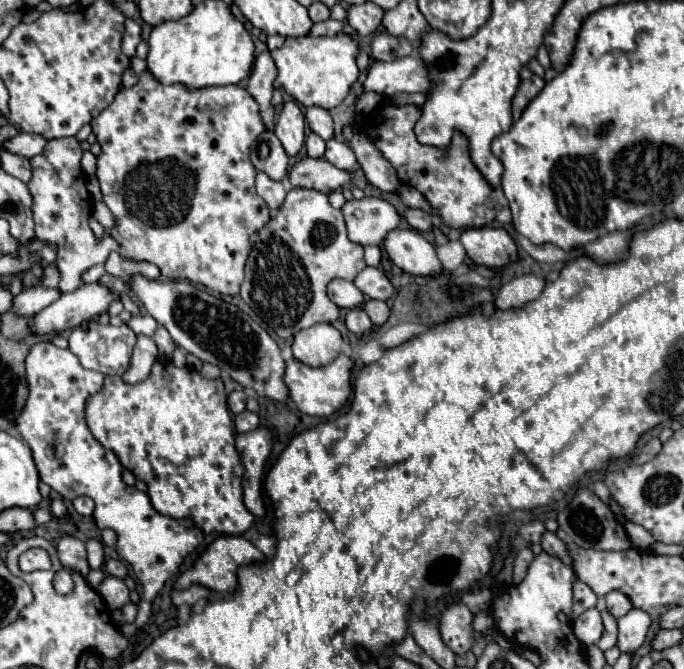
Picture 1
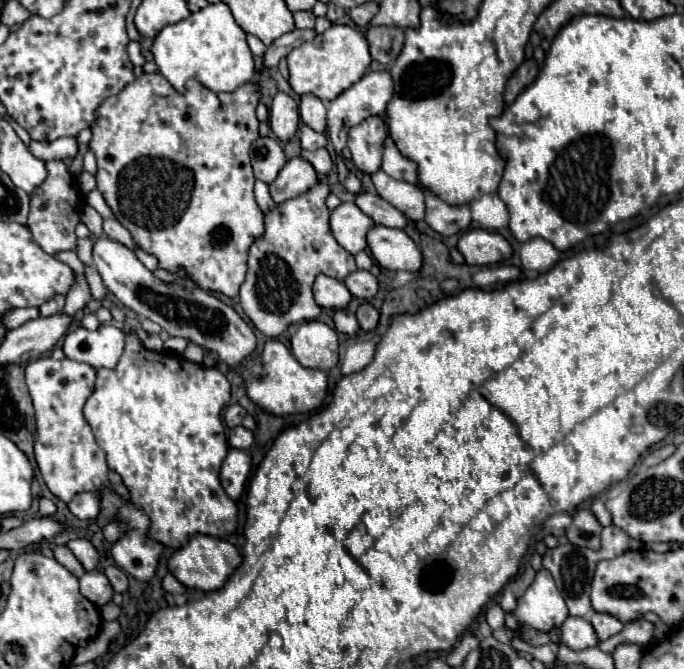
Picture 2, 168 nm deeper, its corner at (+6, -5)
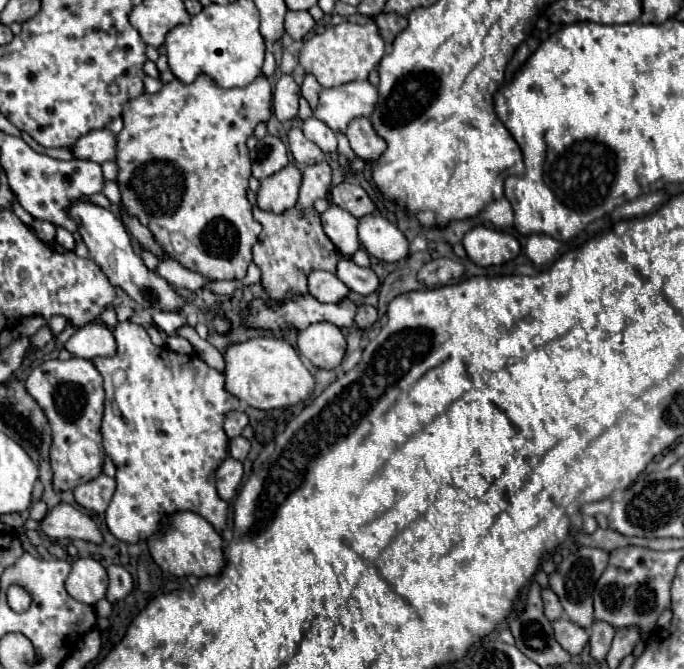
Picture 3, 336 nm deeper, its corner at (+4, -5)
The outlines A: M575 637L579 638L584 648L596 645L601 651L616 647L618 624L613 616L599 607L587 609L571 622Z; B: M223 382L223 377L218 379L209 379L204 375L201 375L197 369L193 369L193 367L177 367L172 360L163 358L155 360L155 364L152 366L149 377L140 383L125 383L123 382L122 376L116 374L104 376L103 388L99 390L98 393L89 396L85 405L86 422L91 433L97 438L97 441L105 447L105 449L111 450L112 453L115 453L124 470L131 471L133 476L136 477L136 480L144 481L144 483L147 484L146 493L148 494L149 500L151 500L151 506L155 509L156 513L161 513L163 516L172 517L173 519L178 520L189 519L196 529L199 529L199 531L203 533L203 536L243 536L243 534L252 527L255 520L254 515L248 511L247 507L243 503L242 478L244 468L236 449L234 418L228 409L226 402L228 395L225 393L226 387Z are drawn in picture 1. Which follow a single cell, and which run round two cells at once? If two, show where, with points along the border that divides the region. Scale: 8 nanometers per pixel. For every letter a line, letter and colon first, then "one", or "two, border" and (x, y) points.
A: two, border (601, 609), (603, 630), (596, 644)
B: one

